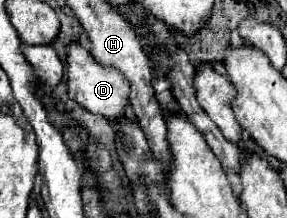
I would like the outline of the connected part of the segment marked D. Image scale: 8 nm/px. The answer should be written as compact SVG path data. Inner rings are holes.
M69 44L67 48L67 86L69 86L69 98L73 98L77 104L81 104L85 110L105 116L107 120L121 120L125 118L125 108L129 106L129 86L123 74L119 70L101 66L81 44Z

